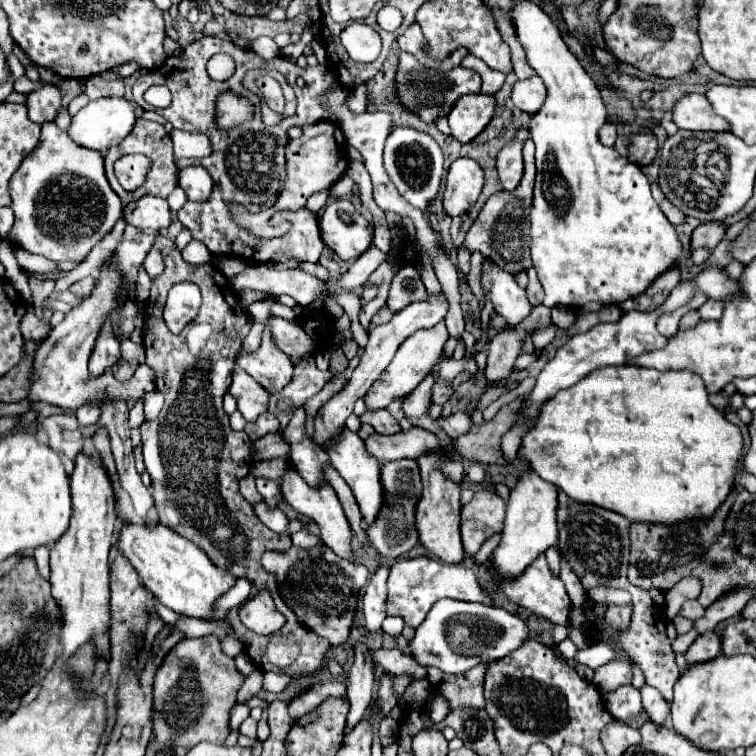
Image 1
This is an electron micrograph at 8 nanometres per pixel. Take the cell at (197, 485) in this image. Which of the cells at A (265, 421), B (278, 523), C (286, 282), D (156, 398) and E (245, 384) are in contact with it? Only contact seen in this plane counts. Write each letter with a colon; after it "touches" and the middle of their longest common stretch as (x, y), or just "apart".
A: touches (247, 436)
B: touches (266, 525)
C: touches (231, 287)
D: touches (161, 408)
E: touches (231, 376)

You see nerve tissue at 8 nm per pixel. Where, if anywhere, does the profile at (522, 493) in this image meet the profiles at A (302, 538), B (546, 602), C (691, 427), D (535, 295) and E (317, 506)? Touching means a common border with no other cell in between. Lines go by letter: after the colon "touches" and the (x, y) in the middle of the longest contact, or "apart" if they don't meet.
A: apart
B: touches (522, 571)
C: touches (543, 478)
D: apart
E: apart

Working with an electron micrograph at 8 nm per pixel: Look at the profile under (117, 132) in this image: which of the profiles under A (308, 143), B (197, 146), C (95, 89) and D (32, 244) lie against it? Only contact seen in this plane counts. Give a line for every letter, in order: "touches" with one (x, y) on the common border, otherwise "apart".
A: apart
B: apart
C: touches (107, 96)
D: touches (83, 146)

